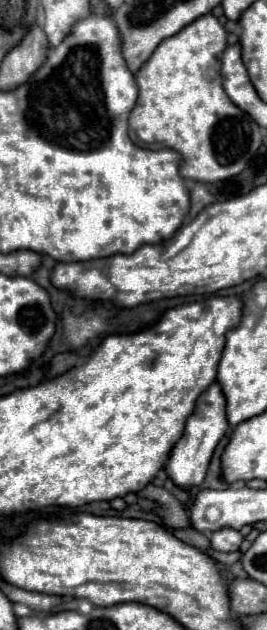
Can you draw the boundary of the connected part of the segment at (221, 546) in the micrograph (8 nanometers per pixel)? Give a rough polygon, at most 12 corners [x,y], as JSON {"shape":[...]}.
{"shape":[[232,527],[210,535],[214,551],[238,551],[242,535]]}

